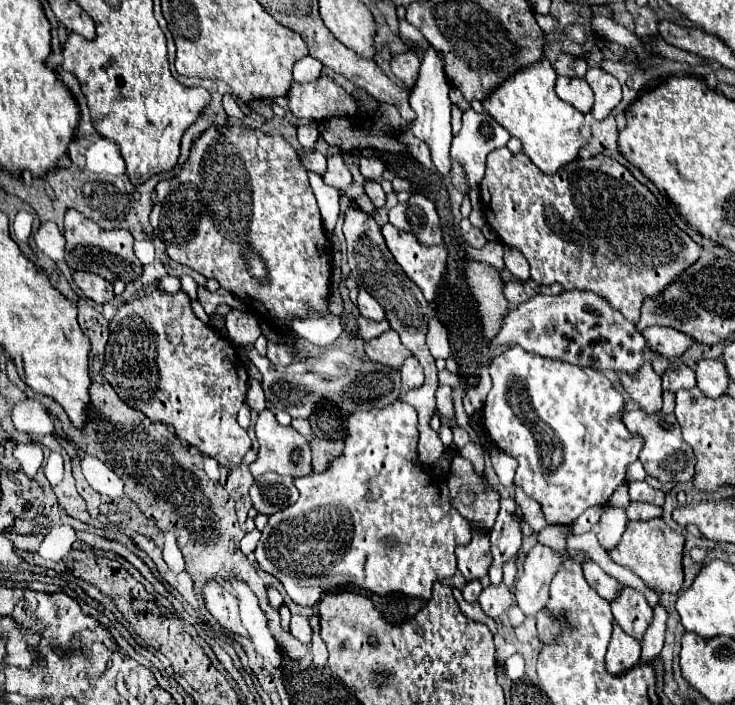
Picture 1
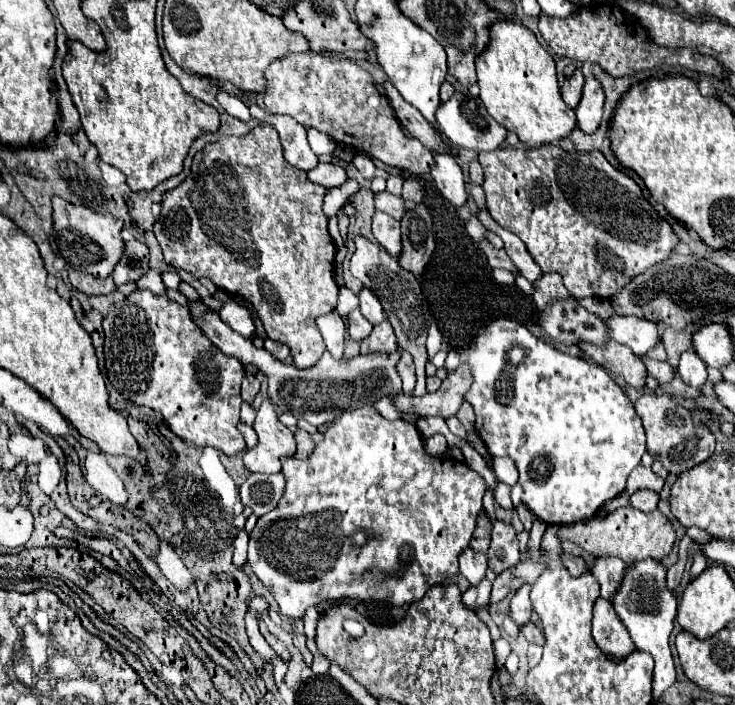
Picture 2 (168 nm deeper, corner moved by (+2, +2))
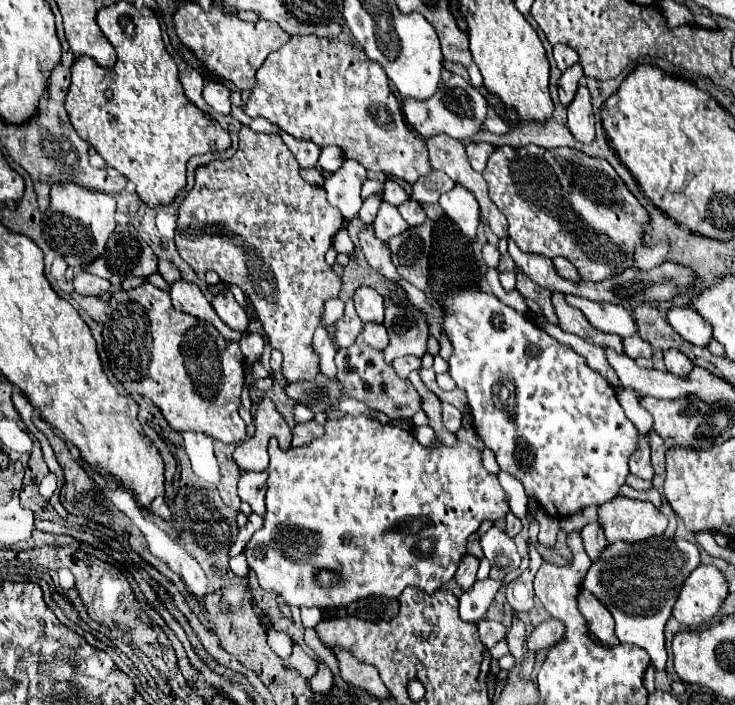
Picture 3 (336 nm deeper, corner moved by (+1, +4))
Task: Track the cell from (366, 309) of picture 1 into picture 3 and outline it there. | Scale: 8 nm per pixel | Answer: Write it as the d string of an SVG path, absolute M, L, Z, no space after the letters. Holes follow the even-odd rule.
M358 288L354 294L354 308L362 322L384 322L384 298L372 288Z

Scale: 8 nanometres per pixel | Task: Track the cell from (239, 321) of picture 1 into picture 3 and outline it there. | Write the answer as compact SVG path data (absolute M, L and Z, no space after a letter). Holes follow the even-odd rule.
M230 290L220 292L218 296L214 296L214 298L210 300L210 304L214 306L216 314L224 320L224 324L228 324L232 330L246 332L246 328L248 328L246 312L244 312L244 308L234 300L234 296L232 296Z

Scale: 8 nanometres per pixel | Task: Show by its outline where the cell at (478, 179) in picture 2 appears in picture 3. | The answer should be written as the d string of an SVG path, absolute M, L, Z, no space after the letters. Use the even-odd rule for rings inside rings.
M468 142L466 144L466 152L468 152L468 160L472 164L474 170L482 172L486 168L486 162L490 158L490 154L496 150L494 144L486 144L486 142Z

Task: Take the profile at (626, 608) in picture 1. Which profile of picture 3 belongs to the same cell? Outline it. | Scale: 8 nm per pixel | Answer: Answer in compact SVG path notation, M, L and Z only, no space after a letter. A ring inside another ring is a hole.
M600 522L586 524L586 528L582 528L582 540L584 540L586 554L592 560L598 560L598 556L602 554L602 550L608 546L608 540L604 538L604 532L602 532Z

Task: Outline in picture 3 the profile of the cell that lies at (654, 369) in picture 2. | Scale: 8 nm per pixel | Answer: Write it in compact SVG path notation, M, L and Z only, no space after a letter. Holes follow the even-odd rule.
M634 334L630 338L624 338L622 346L624 346L624 354L630 356L630 358L640 358L640 356L650 358L652 356L650 344L646 344L646 340L642 340L638 334Z

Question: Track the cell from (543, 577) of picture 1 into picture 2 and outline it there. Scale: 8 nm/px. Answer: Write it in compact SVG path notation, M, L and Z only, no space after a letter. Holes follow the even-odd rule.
M525 582L525 586L521 586L521 588L515 592L515 596L511 598L511 606L509 606L509 608L511 608L511 616L513 616L513 620L515 620L519 626L531 620L533 606L531 606L531 600L529 600L529 588L531 588L531 584Z

